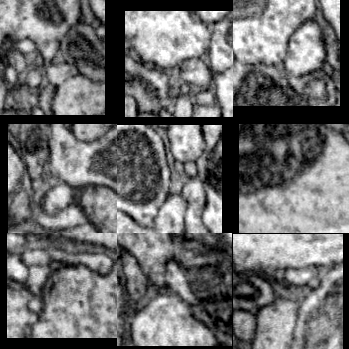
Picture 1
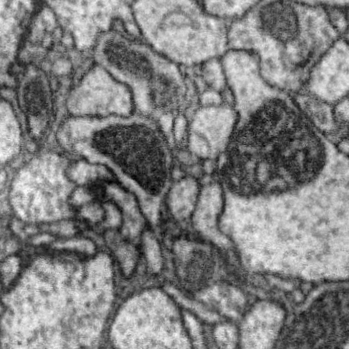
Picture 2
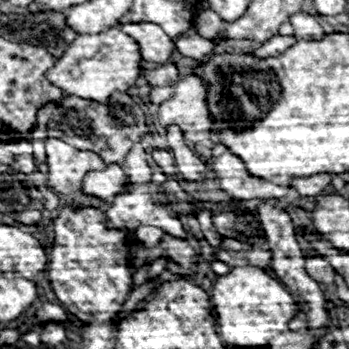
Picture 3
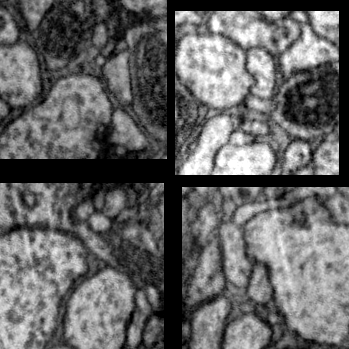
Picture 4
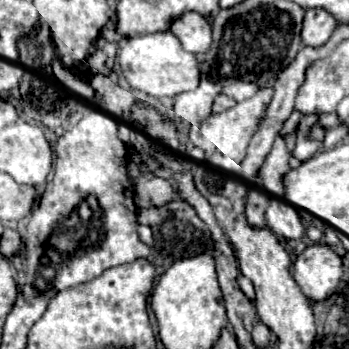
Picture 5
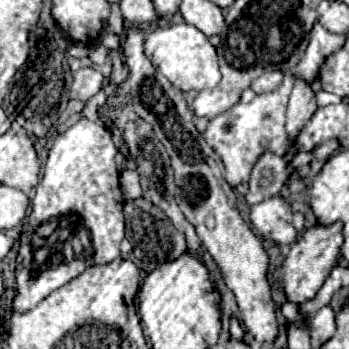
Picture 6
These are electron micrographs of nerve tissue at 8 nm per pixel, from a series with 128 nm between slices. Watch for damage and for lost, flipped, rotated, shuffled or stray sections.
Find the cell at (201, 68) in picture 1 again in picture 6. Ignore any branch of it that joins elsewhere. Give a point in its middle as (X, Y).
(270, 82)

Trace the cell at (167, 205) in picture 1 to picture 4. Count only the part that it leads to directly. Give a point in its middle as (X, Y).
(215, 134)

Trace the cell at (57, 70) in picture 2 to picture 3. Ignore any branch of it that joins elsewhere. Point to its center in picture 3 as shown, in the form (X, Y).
(27, 162)

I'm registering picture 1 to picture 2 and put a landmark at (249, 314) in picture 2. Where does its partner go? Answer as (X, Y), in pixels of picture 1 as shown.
(262, 302)

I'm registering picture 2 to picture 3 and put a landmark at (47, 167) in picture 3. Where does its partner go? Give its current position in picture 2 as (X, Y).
(81, 88)

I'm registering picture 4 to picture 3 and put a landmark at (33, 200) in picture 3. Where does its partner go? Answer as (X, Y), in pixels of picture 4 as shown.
(65, 57)

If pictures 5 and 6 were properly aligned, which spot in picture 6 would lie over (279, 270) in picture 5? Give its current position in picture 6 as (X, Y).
(262, 279)

